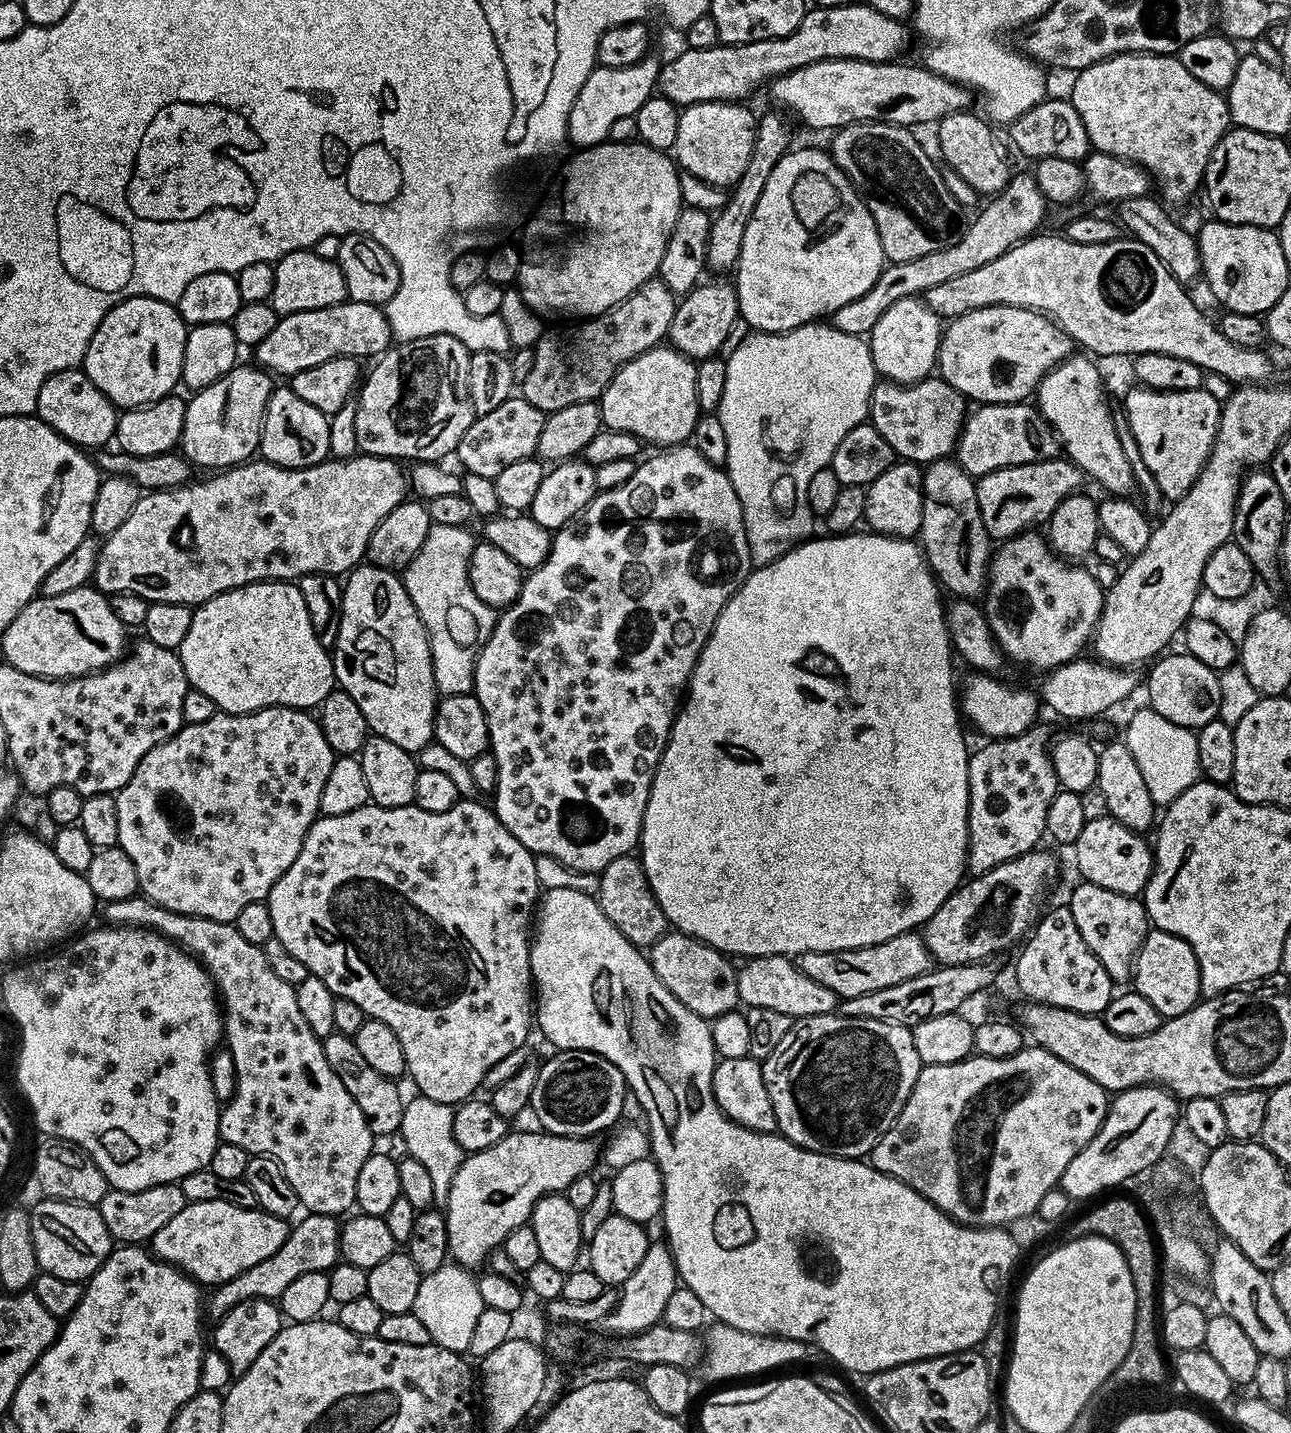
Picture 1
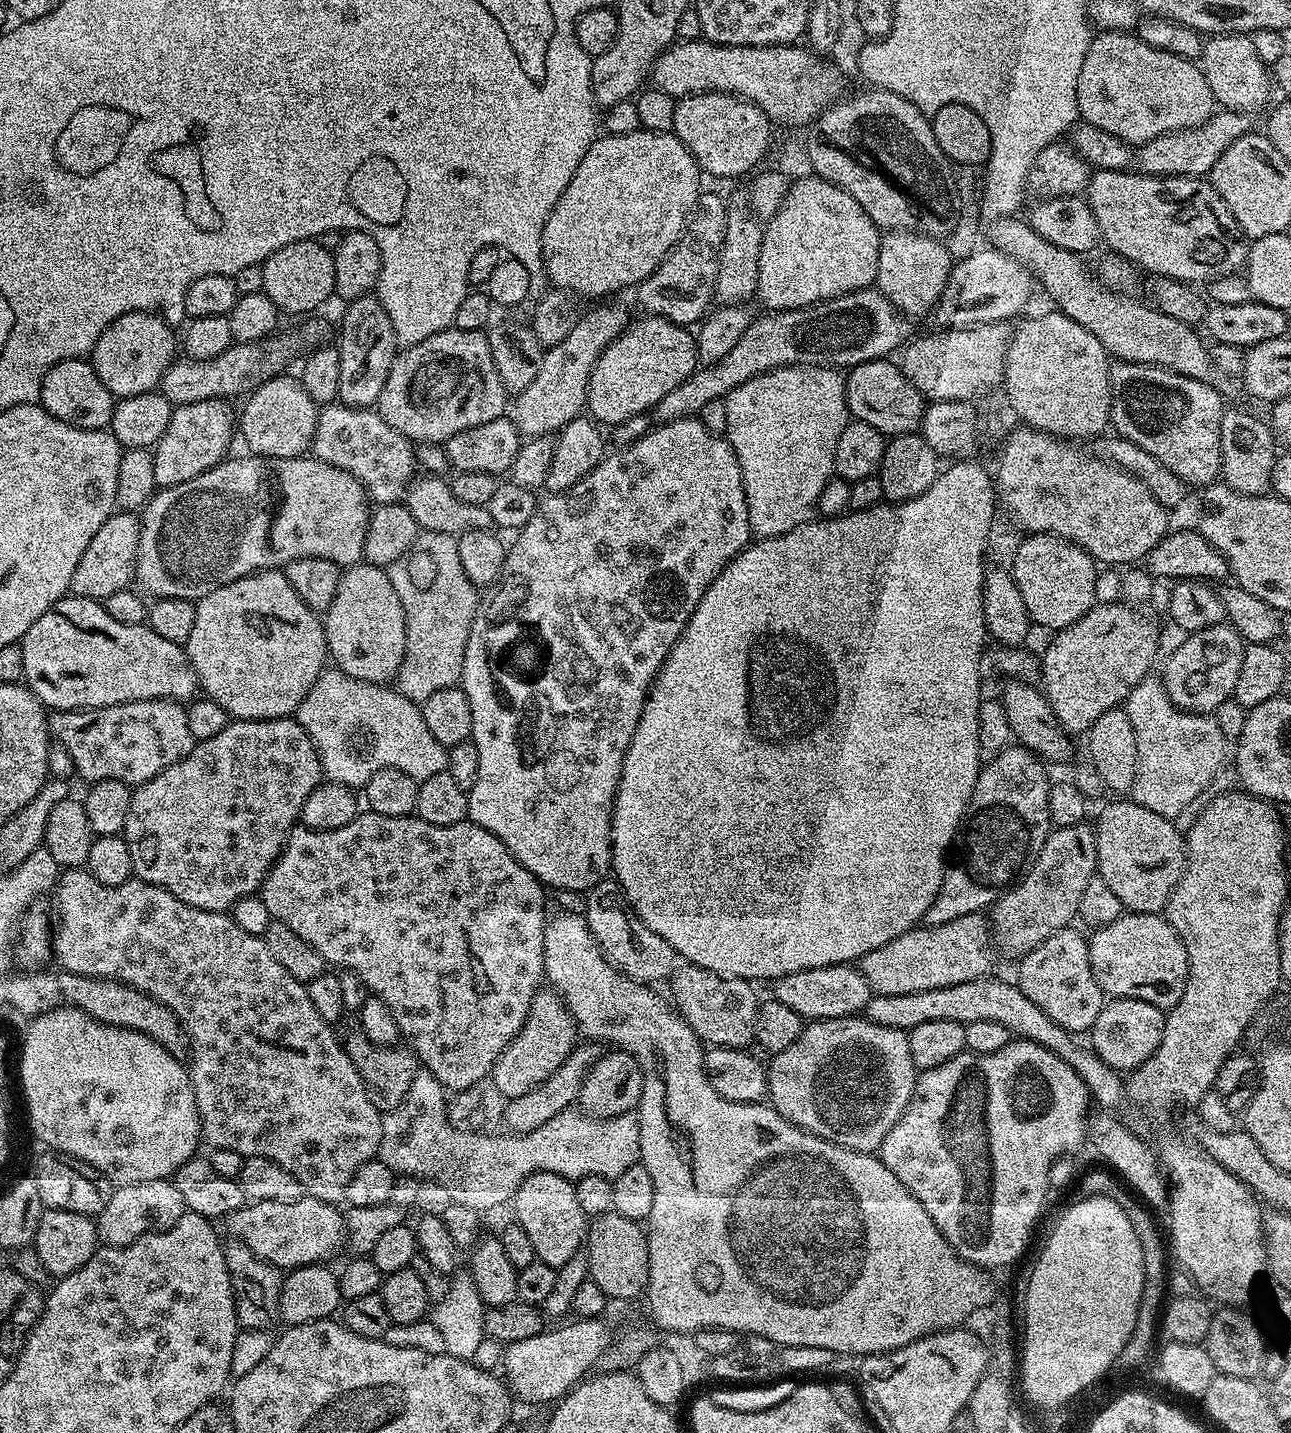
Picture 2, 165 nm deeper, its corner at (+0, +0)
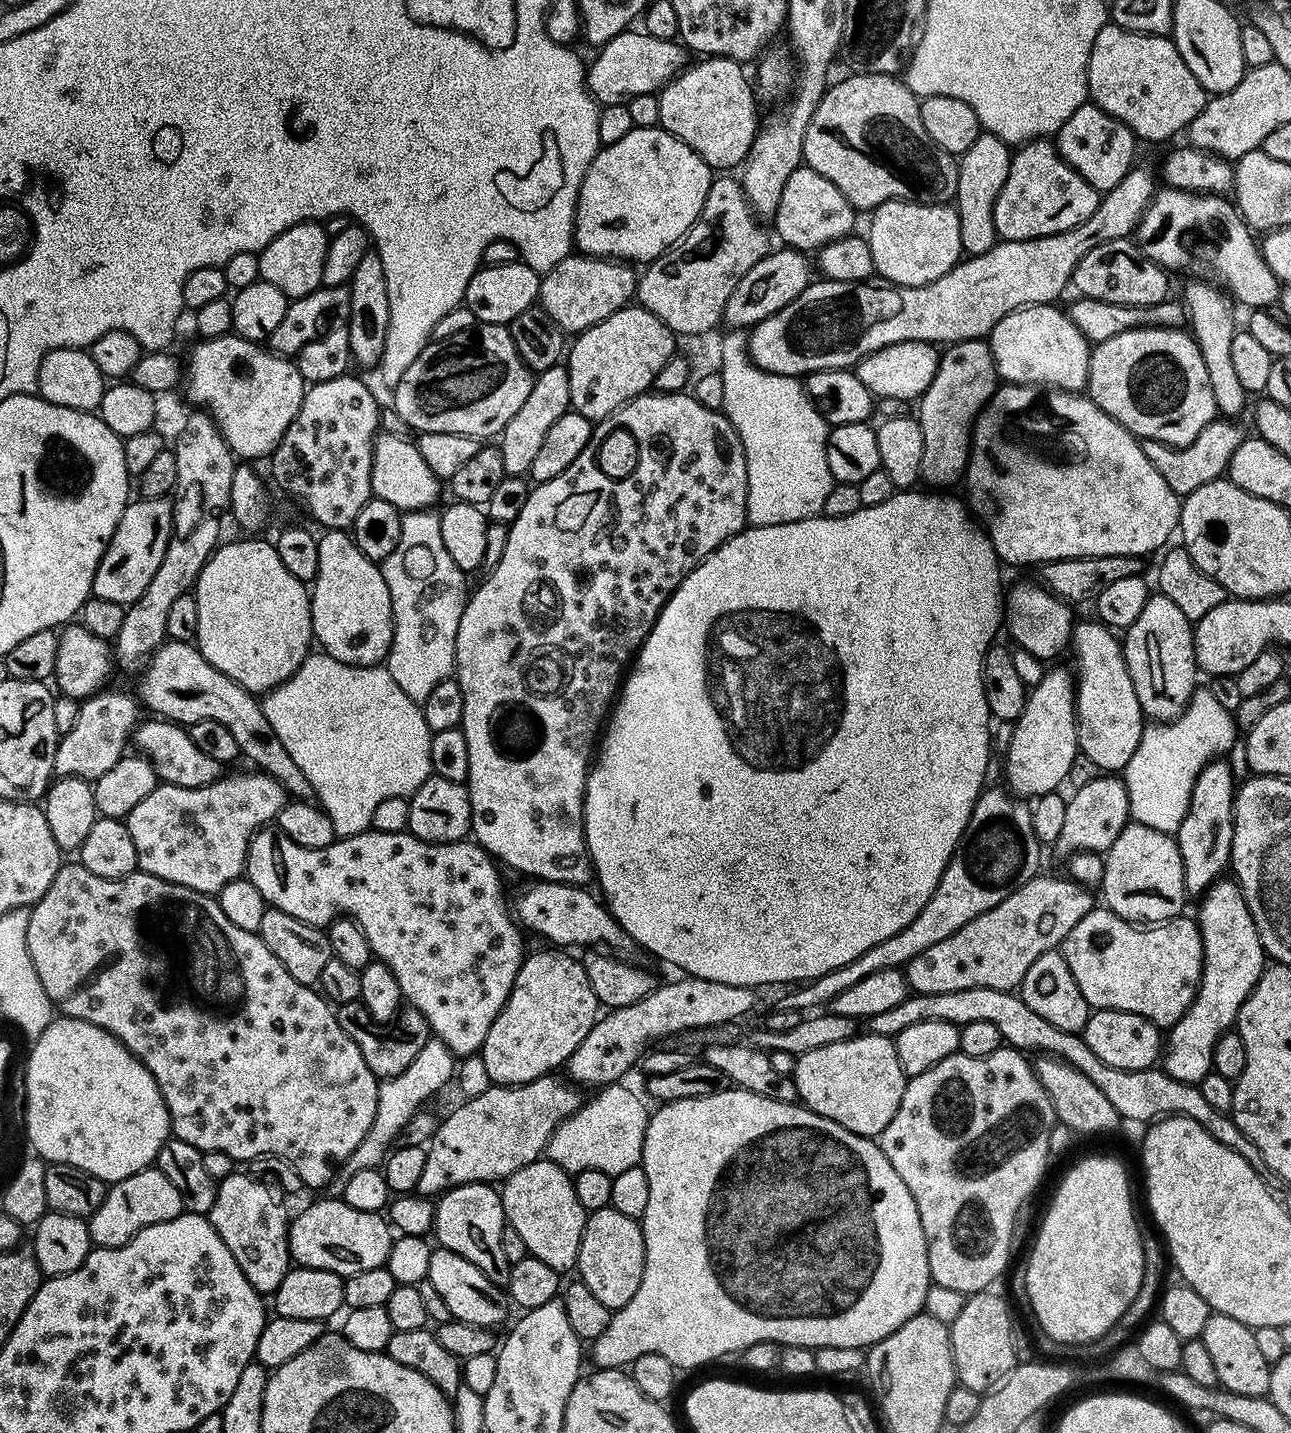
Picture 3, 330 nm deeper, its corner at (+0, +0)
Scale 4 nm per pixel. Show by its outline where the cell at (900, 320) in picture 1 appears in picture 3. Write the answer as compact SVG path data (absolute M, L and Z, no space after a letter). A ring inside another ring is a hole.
M891 200L878 205L871 216L872 225L866 239L872 255L872 267L875 275L887 283L917 288L942 278L961 259L960 219L955 207Z

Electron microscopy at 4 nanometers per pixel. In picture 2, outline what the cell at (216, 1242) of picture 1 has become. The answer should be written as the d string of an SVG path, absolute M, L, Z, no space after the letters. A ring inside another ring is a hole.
M305 1195L303 1200L298 1202L252 1202L247 1206L242 1207L237 1210L237 1212L232 1213L231 1216L227 1217L226 1224L229 1224L232 1227L231 1235L235 1239L241 1240L246 1246L250 1246L250 1250L254 1250L254 1254L258 1258L262 1258L266 1262L270 1262L275 1268L281 1270L291 1270L293 1268L301 1268L307 1264L318 1264L324 1261L327 1261L327 1256L332 1256L336 1251L341 1247L342 1249L346 1244L346 1229L344 1227L344 1212L341 1211L337 1205L327 1204L321 1200L316 1200L313 1196Z

